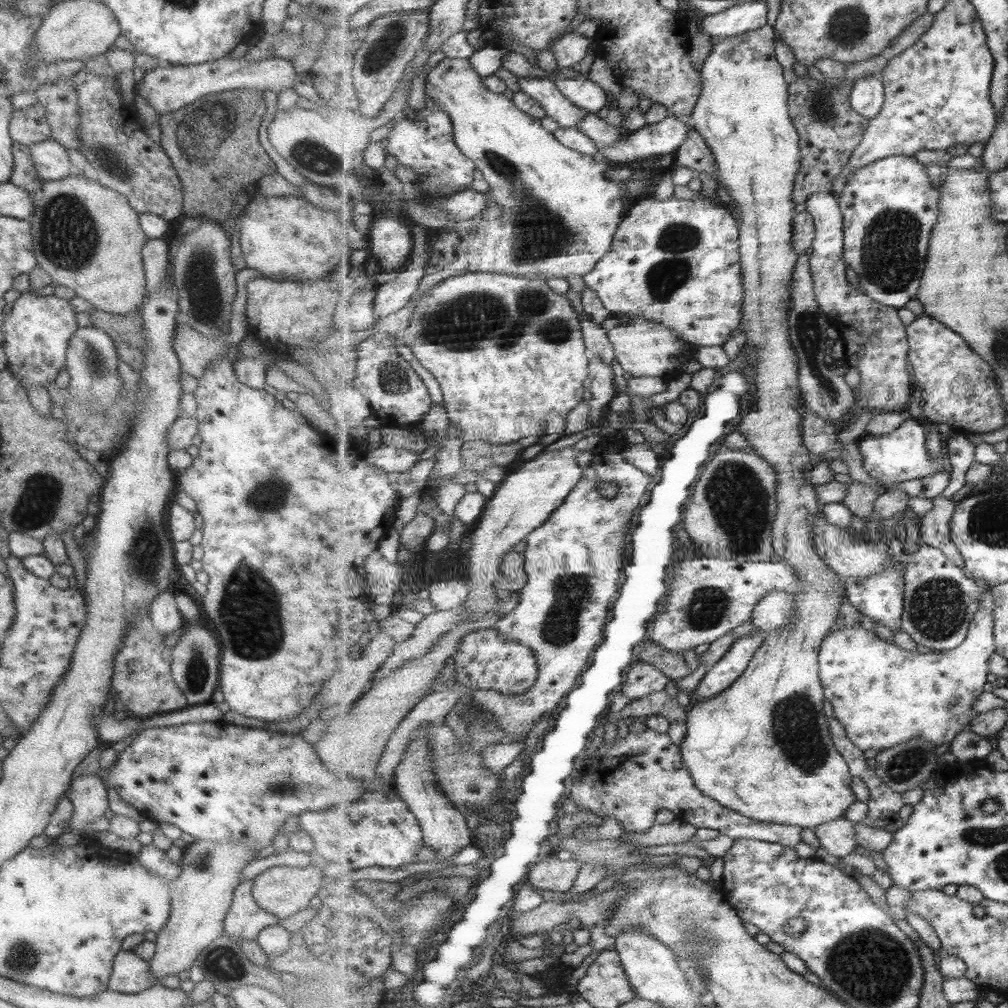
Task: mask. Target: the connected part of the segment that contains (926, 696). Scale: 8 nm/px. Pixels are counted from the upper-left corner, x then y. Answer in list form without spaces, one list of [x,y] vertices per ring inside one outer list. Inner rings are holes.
[[[993,587],[983,588],[979,610],[971,622],[966,641],[951,650],[931,650],[924,654],[915,650],[907,651],[860,625],[839,628],[825,637],[819,656],[820,680],[827,701],[833,707],[834,718],[846,728],[847,737],[856,748],[881,753],[916,739],[934,743],[938,747],[942,744],[951,745],[963,730],[971,731],[976,718],[973,704],[983,694],[983,686],[989,683],[989,658],[997,650],[994,637],[995,605]]]

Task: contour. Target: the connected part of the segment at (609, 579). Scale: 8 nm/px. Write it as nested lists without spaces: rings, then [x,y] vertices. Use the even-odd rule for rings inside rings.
[[[613,435],[613,440],[602,439],[593,448],[593,458],[584,470],[583,478],[578,487],[565,499],[558,510],[551,515],[542,527],[534,530],[526,538],[526,570],[528,582],[521,590],[521,603],[508,615],[505,615],[493,628],[507,639],[515,639],[523,646],[535,651],[538,657],[538,680],[529,693],[522,696],[506,696],[496,691],[473,691],[471,693],[476,706],[483,711],[492,713],[499,725],[505,728],[511,736],[521,736],[525,739],[539,720],[555,710],[563,702],[563,698],[580,683],[585,669],[590,665],[593,653],[598,650],[604,637],[603,628],[608,624],[607,618],[613,611],[617,594],[620,594],[621,584],[624,584],[624,574],[627,563],[623,560],[627,532],[636,526],[635,510],[641,506],[641,496],[647,492],[653,476],[631,464],[621,454],[627,445],[623,439]],[[600,482],[612,482],[620,487],[615,498],[603,496],[598,486]]]

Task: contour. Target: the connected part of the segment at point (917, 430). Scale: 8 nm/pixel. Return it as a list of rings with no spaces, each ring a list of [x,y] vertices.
[[[909,417],[903,426],[893,432],[881,436],[864,433],[857,442],[858,450],[862,454],[863,468],[871,477],[885,484],[925,478],[948,470],[946,455],[940,462],[935,462],[931,457],[927,447],[928,431],[928,424],[920,424],[915,418]]]

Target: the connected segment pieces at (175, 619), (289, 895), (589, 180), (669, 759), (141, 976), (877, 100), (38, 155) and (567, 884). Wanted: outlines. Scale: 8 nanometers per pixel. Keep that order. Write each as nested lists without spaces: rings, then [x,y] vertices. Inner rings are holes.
[[[165,590],[155,596],[149,610],[149,620],[159,634],[171,634],[184,626],[183,616],[177,610],[175,597],[177,590]]]
[[[319,861],[304,867],[271,866],[252,878],[251,897],[260,909],[275,915],[278,919],[287,919],[308,905],[337,895],[337,876]]]
[[[445,57],[427,74],[426,96],[431,97],[451,116],[456,143],[482,172],[502,218],[482,220],[468,236],[460,236],[455,226],[444,228],[430,251],[428,265],[436,272],[429,270],[429,274],[424,277],[421,286],[421,292],[424,293],[443,280],[471,272],[529,278],[543,275],[547,280],[585,277],[597,267],[603,256],[611,252],[616,233],[624,220],[625,189],[623,182],[613,182],[607,178],[609,164],[604,159],[567,148],[543,126],[542,119],[535,119],[523,112],[513,99],[509,100],[503,94],[487,88],[486,80],[487,77],[481,76],[467,58]]]
[[[647,727],[638,734],[628,733],[611,748],[605,748],[602,742],[594,755],[587,760],[581,778],[574,785],[573,801],[577,801],[579,810],[595,813],[602,822],[606,817],[613,817],[623,831],[646,832],[656,826],[658,812],[667,809],[684,823],[693,824],[697,829],[719,830],[721,835],[727,835],[734,841],[762,840],[793,848],[803,843],[802,827],[757,821],[705,795],[695,784],[694,776],[683,759],[682,748],[674,744],[669,733],[659,733]]]
[[[119,948],[115,955],[107,988],[125,994],[137,994],[157,982],[149,971],[148,962],[133,951]]]
[[[881,74],[863,76],[855,82],[850,101],[855,112],[868,119],[874,119],[882,111],[886,99],[886,88]]]
[[[49,138],[43,142],[28,145],[33,168],[41,185],[47,180],[55,180],[69,175],[73,167],[69,162],[66,148]]]
[[[548,855],[540,863],[532,865],[525,882],[537,890],[567,892],[575,885],[581,869],[581,862],[577,860]]]

